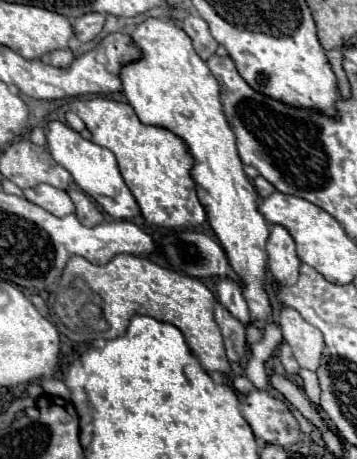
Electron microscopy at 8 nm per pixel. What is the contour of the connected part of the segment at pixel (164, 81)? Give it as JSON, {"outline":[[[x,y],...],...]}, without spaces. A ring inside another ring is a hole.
{"outline":[[[146,19],[132,31],[132,39],[142,49],[142,57],[120,73],[124,95],[144,125],[168,129],[186,143],[194,159],[190,177],[196,183],[198,201],[206,209],[208,223],[226,251],[230,267],[242,281],[250,323],[264,329],[272,315],[266,291],[268,223],[258,213],[258,193],[242,171],[244,165],[236,151],[236,135],[222,113],[218,81],[194,51],[190,37],[174,21]]]}

